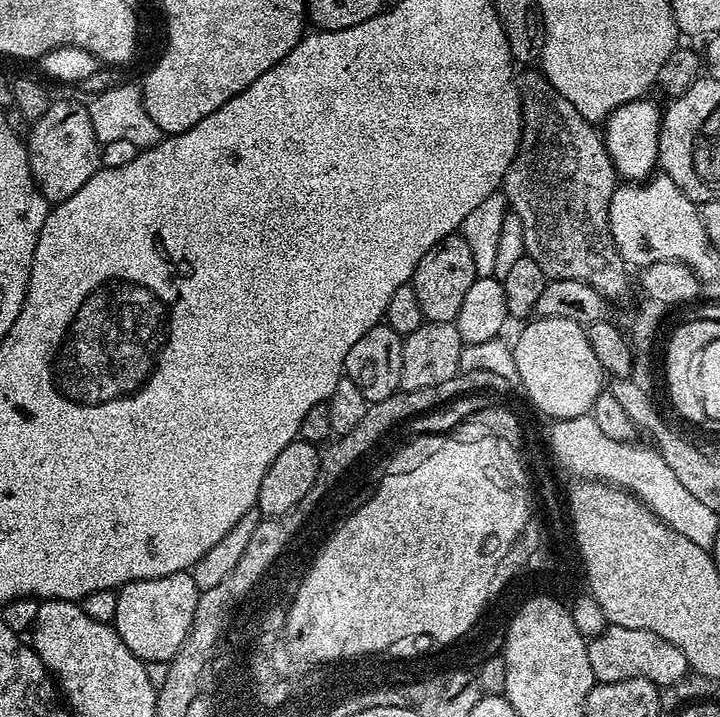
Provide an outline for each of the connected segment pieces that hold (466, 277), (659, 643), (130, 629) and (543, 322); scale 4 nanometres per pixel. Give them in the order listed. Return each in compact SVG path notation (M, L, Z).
M460 234L447 236L426 254L422 254L422 262L418 262L410 283L414 294L418 294L418 303L422 306L425 321L447 324L455 322L458 310L462 310L462 302L470 286L474 286L476 277L474 258Z
M609 624L602 630L602 634L588 640L588 657L594 678L602 684L642 678L665 689L690 672L686 654L682 654L674 642L666 642L666 638L658 638L658 634L650 630L630 630L630 626L617 624Z
M191 571L175 572L162 578L146 578L123 584L116 592L116 633L139 660L171 662L180 647L188 643L199 597L200 591L198 586L194 586Z
M536 318L521 328L524 329L516 342L514 341L512 352L517 364L518 384L524 387L524 392L532 399L533 406L552 416L553 421L589 415L594 402L600 397L600 383L606 380L606 376L598 358L594 358L594 350L590 350L587 331L578 322L570 322L566 318Z

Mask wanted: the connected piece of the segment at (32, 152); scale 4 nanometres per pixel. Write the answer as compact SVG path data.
M56 100L49 103L42 118L31 121L26 137L28 161L32 176L49 205L61 204L66 198L78 194L102 166L98 130L90 122L90 114L83 103L76 100Z

